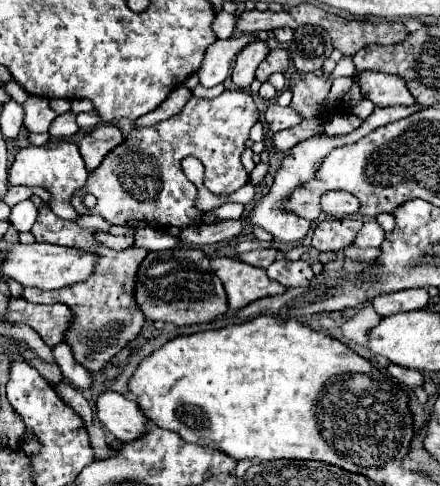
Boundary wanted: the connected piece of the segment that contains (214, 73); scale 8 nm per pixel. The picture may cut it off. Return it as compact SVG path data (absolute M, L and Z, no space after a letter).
M236 36L228 40L216 40L212 46L208 46L202 66L198 68L198 78L204 88L212 88L216 84L222 84L228 76L232 58L254 40L254 36Z

